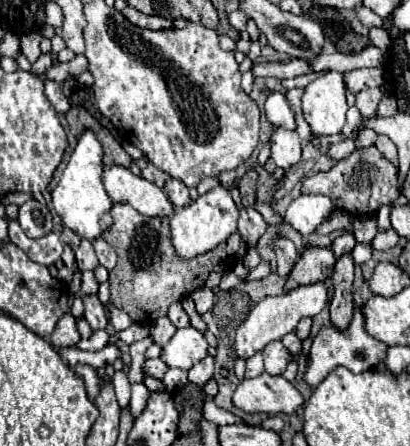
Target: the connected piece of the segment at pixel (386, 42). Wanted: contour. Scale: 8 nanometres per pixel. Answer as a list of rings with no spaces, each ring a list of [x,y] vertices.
[[[373,27],[370,29],[368,36],[373,45],[377,45],[381,49],[389,49],[391,39],[389,39],[389,33],[384,28]]]

